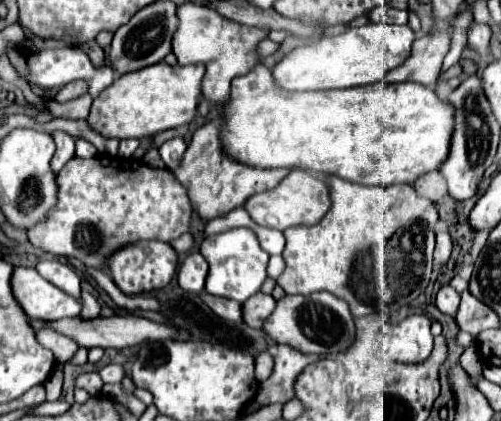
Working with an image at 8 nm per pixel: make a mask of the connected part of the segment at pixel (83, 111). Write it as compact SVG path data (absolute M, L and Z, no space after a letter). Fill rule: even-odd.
M89 93L71 99L69 103L57 103L57 101L49 101L47 109L55 115L55 117L67 117L67 119L85 119L89 115L89 107L91 107L93 97Z

